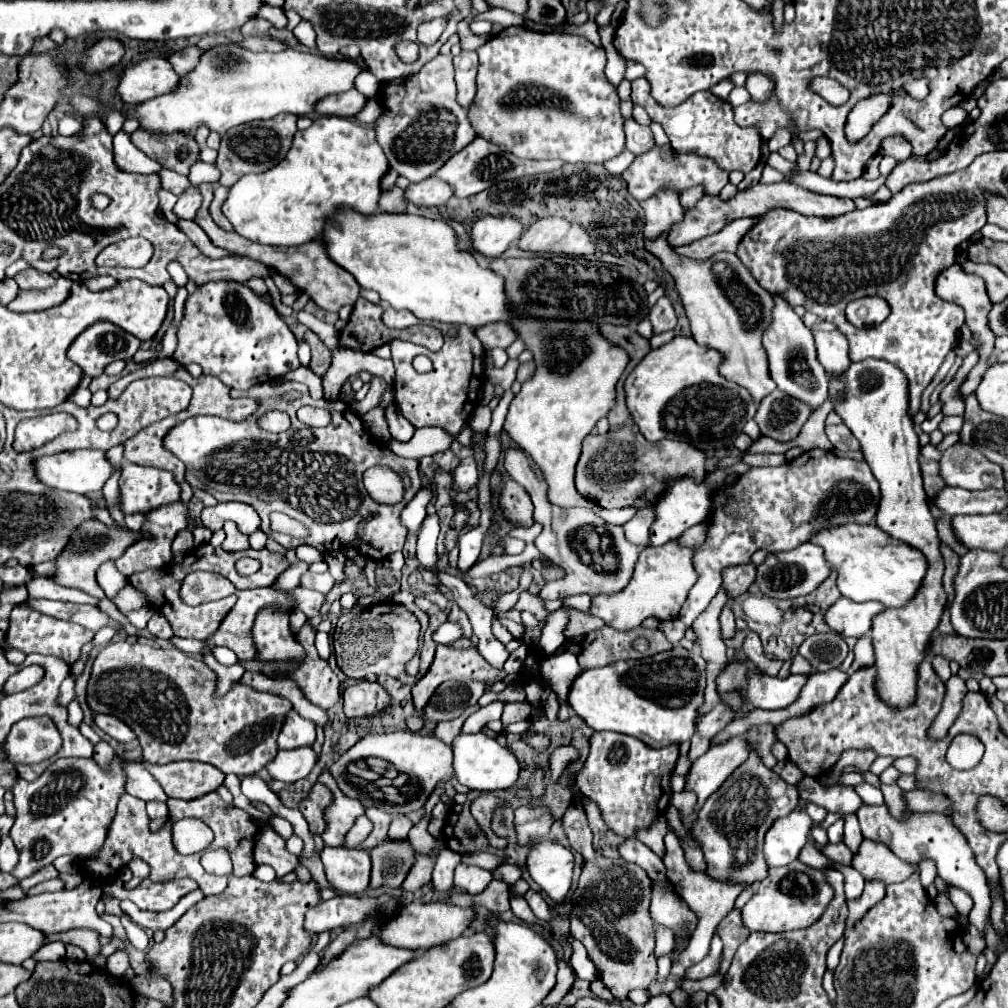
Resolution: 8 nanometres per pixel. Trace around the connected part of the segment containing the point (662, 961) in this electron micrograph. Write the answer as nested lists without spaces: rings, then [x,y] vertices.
[[[669,955],[662,956],[657,960],[658,971],[656,975],[656,980],[658,982],[664,982],[666,977],[670,974],[671,969],[671,959]]]

